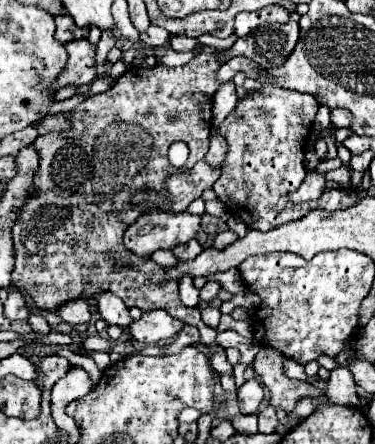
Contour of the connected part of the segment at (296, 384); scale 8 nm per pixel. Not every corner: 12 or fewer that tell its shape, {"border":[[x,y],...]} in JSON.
{"border":[[261,347],[253,369],[269,389],[269,403],[291,413],[301,397],[315,387],[287,379],[283,355]]}

